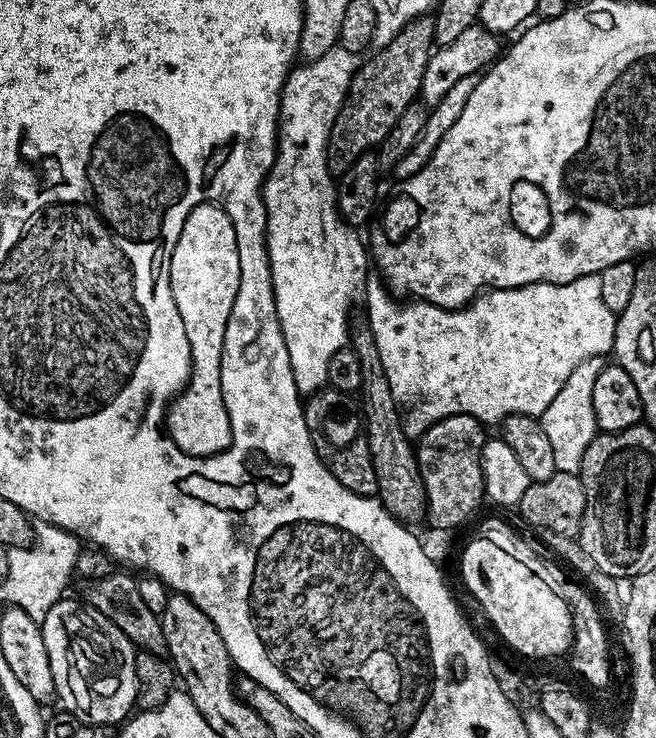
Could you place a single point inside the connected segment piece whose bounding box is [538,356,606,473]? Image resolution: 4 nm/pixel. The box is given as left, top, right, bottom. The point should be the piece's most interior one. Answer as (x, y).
(570, 423)

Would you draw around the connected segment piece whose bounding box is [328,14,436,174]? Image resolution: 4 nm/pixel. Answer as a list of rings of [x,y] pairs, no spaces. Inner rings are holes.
[[[428,14],[417,16],[397,32],[393,40],[376,50],[380,52],[374,53],[365,64],[363,61],[357,67],[348,96],[330,130],[328,167],[333,173],[350,170],[360,156],[371,153],[381,145],[402,112],[419,97],[422,74],[426,74],[426,64],[432,57],[435,39],[435,19]]]

